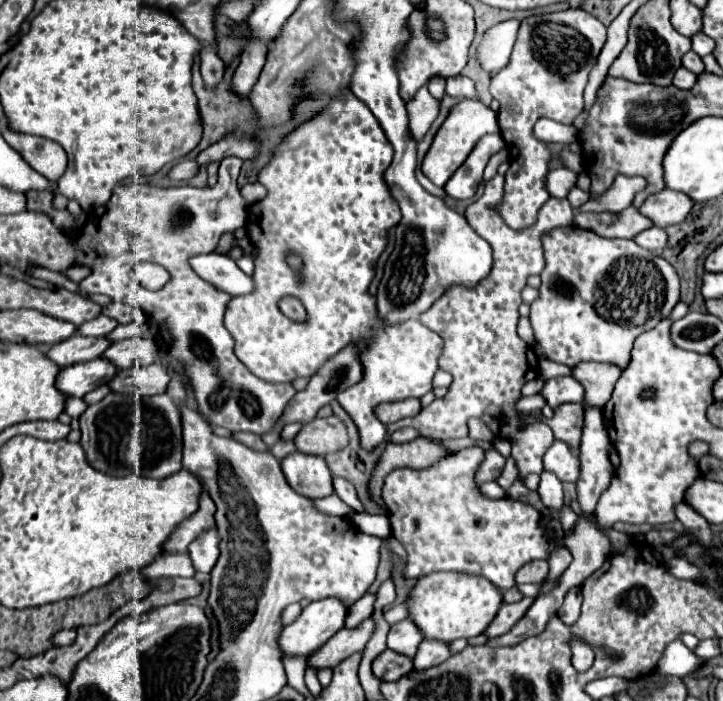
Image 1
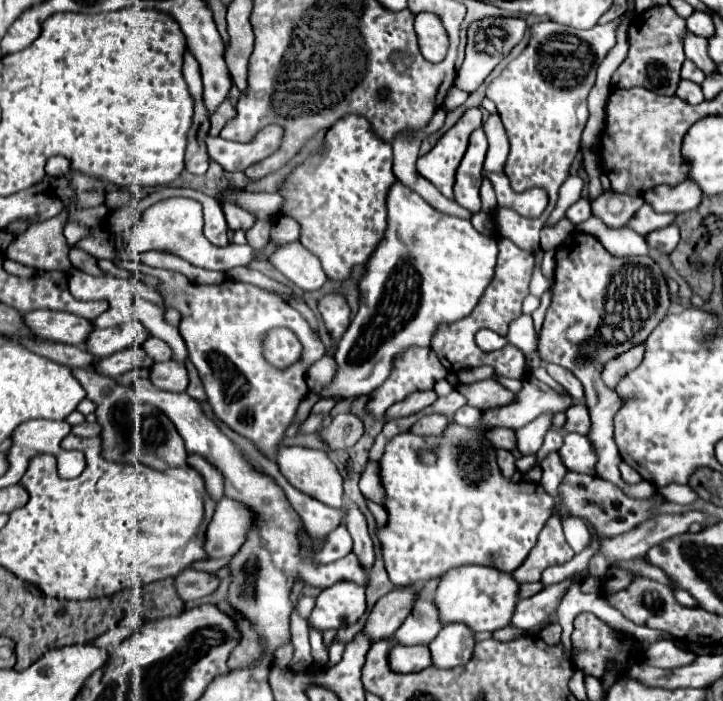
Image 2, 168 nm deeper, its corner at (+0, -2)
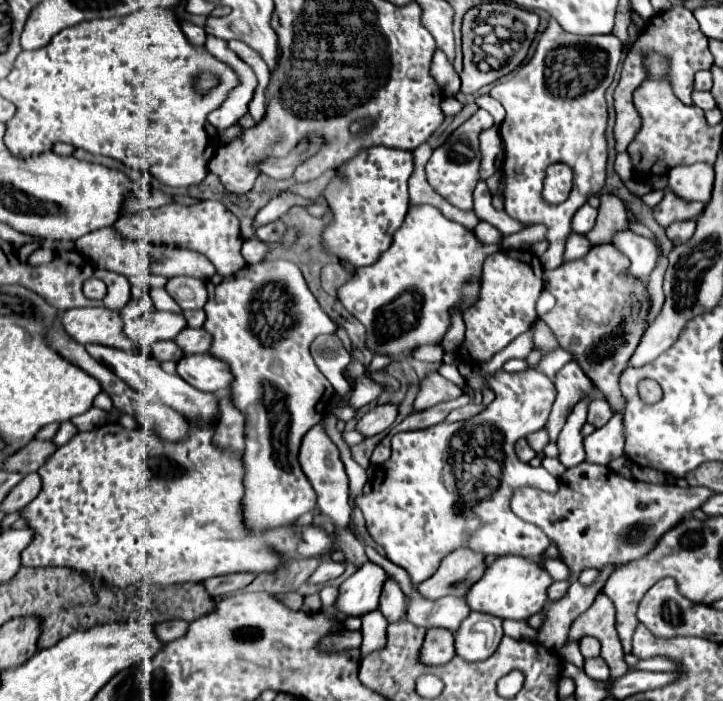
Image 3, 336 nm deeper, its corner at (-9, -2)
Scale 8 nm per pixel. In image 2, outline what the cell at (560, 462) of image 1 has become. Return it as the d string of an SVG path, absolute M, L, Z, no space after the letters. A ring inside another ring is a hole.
M567 434L563 446L559 448L559 456L567 470L579 474L595 474L597 456L593 452L589 438L581 434Z

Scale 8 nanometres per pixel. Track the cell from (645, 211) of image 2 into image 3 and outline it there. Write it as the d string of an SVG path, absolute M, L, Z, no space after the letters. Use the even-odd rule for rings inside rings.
M666 192L664 200L654 208L654 218L660 226L670 226L678 220L694 220L702 214L704 204L702 202L688 202L678 198L674 192Z

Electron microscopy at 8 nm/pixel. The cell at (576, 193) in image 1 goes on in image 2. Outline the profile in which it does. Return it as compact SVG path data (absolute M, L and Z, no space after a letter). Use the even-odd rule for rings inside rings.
M579 198L565 214L573 224L579 224L579 222L585 222L589 216L591 216L591 206L589 206L589 200L587 198Z

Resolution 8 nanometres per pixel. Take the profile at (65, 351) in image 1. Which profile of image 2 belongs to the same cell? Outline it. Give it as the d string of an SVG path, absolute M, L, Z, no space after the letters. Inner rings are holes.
M127 320L115 328L105 328L105 330L95 328L89 334L89 338L85 340L83 348L85 348L85 352L89 352L95 358L105 358L123 348L139 344L145 338L147 338L147 334L145 334L143 324L137 320Z

